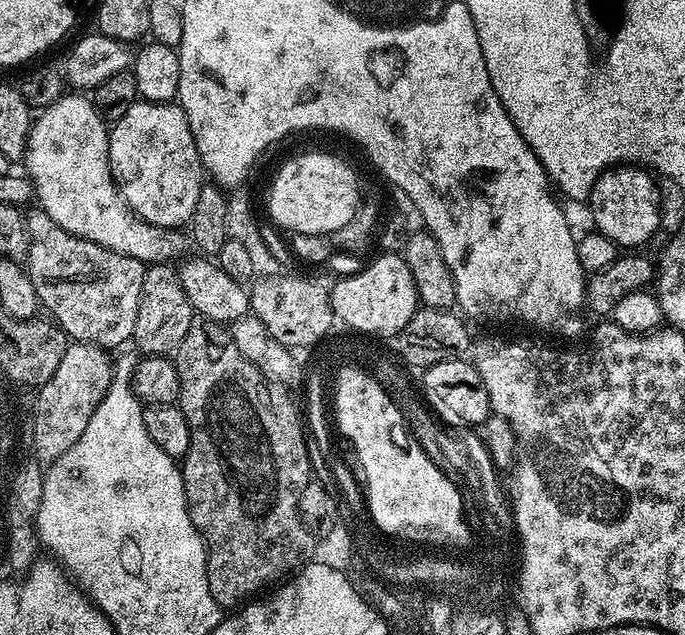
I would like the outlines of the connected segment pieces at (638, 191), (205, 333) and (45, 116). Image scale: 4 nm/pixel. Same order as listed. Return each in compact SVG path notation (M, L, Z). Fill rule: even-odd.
M620 166L609 170L597 180L592 188L590 205L592 204L592 220L595 231L606 234L621 249L632 250L635 244L644 244L660 228L660 196L656 193L656 184L647 176L640 166Z
M205 316L193 318L190 322L190 330L186 330L186 338L182 338L182 342L174 350L174 359L178 370L178 378L180 379L180 398L178 403L182 414L186 414L186 422L190 426L190 446L188 447L188 453L182 457L184 497L188 500L190 518L194 522L196 529L200 531L204 546L208 550L208 585L210 586L210 594L214 594L214 598L220 603L221 609L232 610L241 602L263 593L260 592L263 588L269 587L268 589L271 589L273 586L287 581L289 577L299 572L305 564L313 559L318 545L317 541L313 539L312 533L308 531L307 526L300 521L300 495L313 475L312 464L308 461L308 444L304 441L306 428L302 423L302 416L298 411L297 405L291 399L281 402L280 412L275 412L272 409L271 390L273 391L273 389L266 383L264 375L244 357L242 350L238 350L231 331L225 325L207 320Z
M65 94L43 109L35 117L32 130L28 136L28 151L24 153L23 163L28 164L27 175L30 177L34 196L40 199L39 207L62 230L74 234L78 238L86 238L98 246L106 246L106 250L114 250L118 254L126 254L130 258L138 258L145 266L150 264L171 264L184 262L193 255L194 245L191 235L184 230L159 228L132 215L128 205L120 197L120 190L112 180L112 171L108 165L108 133L109 125L100 117L91 99L84 94L71 96Z

